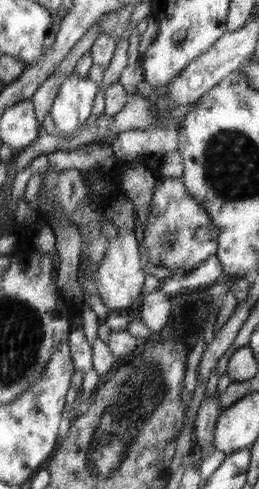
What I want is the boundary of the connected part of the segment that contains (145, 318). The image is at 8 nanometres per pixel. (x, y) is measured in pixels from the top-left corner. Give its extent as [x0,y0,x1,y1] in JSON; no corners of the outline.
[138,290,170,333]

